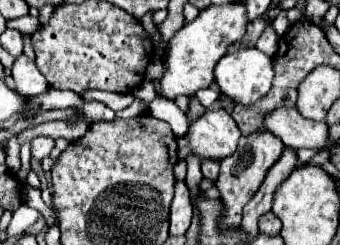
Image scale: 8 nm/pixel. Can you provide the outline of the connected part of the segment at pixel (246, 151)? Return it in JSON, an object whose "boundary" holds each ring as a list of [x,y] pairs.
{"boundary":[[[265,130],[265,132],[241,136],[239,142],[237,142],[237,152],[221,160],[221,172],[219,172],[219,178],[217,178],[217,188],[219,188],[221,200],[225,204],[225,218],[221,220],[223,228],[235,228],[235,226],[241,224],[243,206],[259,190],[267,170],[279,160],[281,152],[283,152],[283,142],[275,134]]]}

